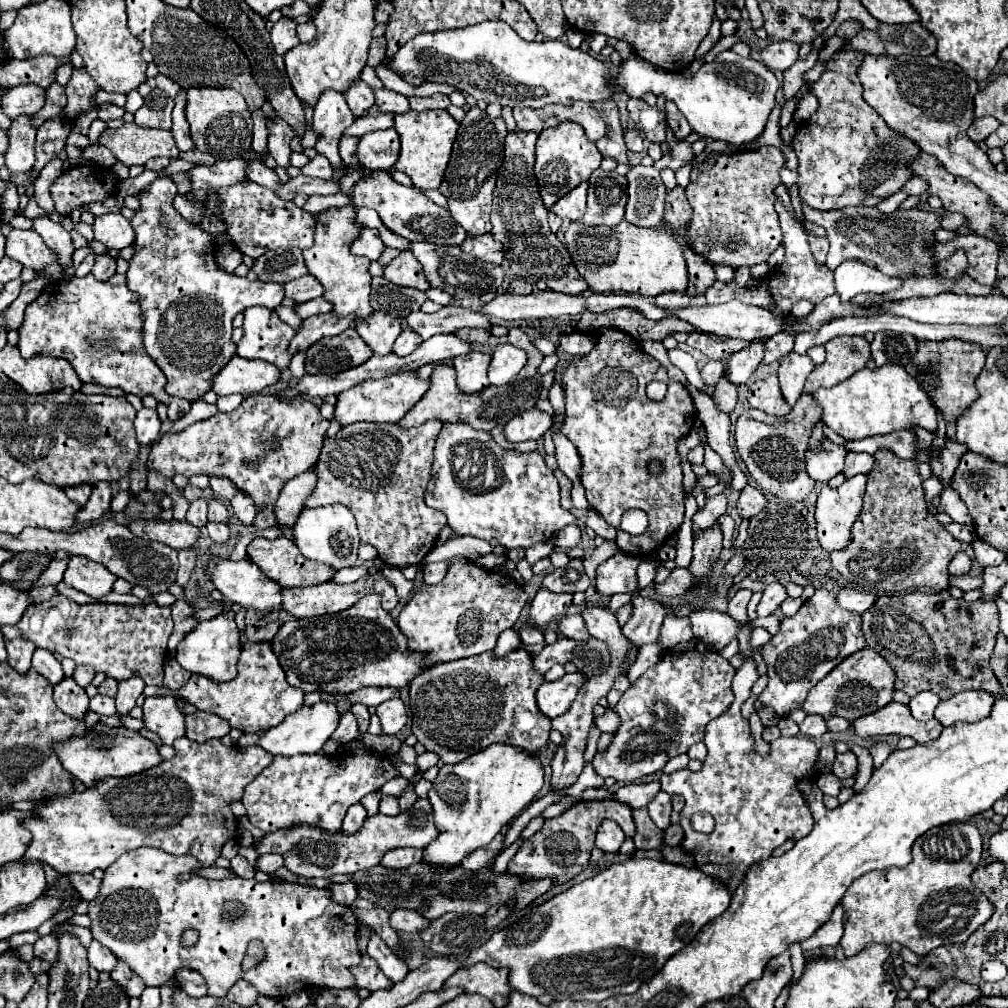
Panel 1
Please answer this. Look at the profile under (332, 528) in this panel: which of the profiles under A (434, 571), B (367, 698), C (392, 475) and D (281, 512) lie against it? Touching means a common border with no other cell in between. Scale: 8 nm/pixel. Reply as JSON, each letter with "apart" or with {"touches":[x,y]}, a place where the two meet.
{"A":"apart","B":"apart","C":{"touches":[346,507]},"D":{"touches":[298,516]}}

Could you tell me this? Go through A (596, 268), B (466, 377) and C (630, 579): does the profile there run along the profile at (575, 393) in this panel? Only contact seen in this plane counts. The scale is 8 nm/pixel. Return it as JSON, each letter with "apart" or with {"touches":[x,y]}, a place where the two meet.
{"A":"apart","B":"apart","C":{"touches":[629,553]}}

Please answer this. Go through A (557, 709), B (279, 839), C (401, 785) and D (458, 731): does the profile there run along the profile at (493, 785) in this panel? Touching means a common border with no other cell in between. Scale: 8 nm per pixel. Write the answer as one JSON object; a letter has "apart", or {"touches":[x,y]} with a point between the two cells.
{"A":"apart","B":{"touches":[434,822]},"C":"apart","D":{"touches":[489,745]}}

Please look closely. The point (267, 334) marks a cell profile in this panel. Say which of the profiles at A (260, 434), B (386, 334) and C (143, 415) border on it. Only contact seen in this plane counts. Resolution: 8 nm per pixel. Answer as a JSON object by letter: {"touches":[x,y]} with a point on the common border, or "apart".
{"A":"apart","B":"apart","C":"apart"}

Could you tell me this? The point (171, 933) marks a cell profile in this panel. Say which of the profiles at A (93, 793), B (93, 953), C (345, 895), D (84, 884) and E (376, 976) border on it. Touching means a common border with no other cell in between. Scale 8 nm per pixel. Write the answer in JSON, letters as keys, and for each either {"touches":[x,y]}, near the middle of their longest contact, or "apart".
{"A":{"touches":[160,849]},"B":{"touches":[108,948]},"C":{"touches":[336,901]},"D":{"touches":[98,890]},"E":{"touches":[352,972]}}

